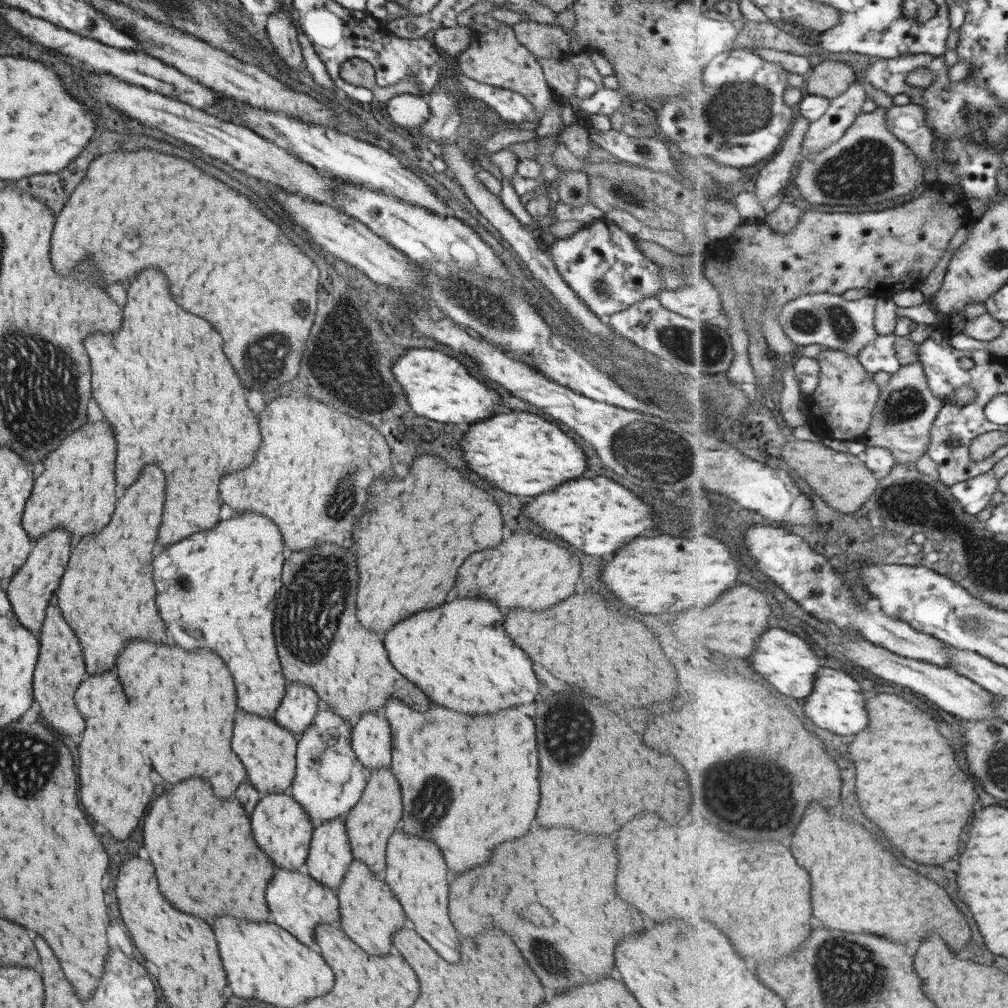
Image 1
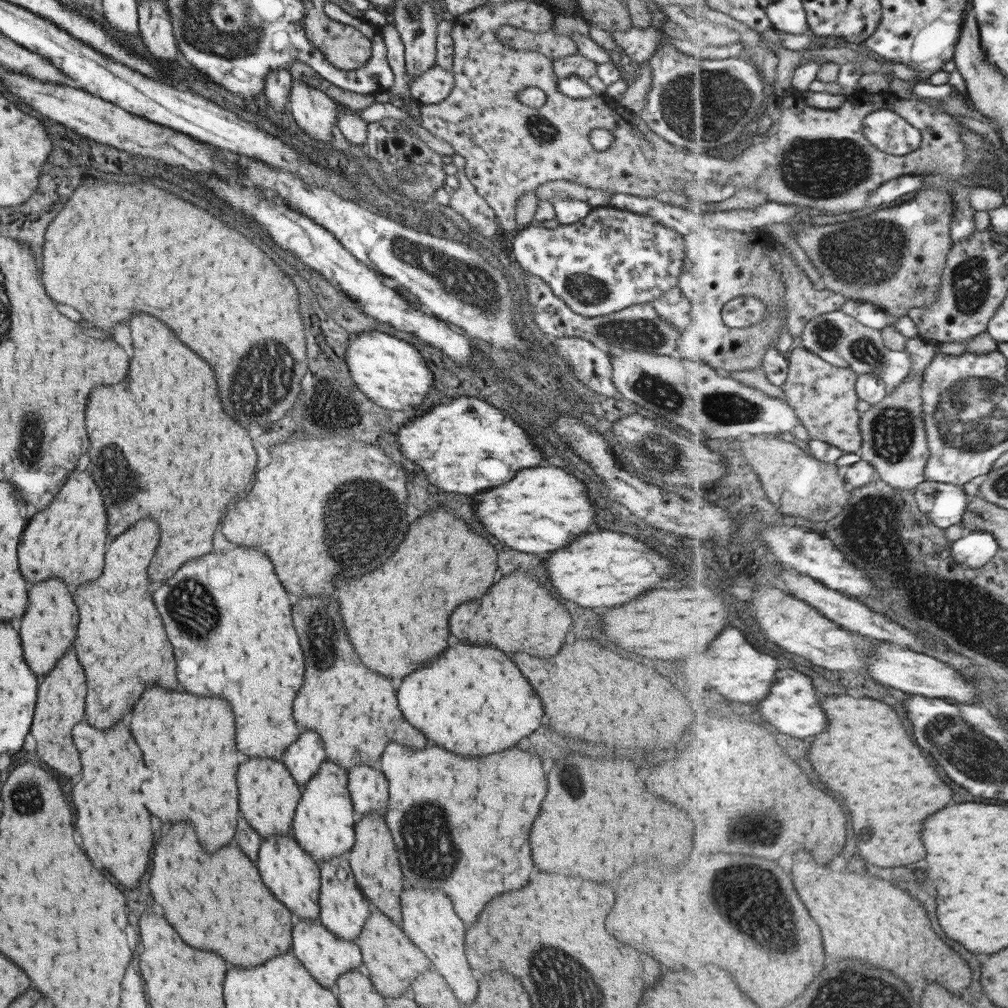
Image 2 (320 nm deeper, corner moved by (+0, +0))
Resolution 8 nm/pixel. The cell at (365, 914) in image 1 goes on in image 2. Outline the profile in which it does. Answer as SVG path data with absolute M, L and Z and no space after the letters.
M372 907L360 935L355 940L362 956L362 969L365 974L369 974L367 978L371 980L373 988L385 998L401 996L409 986L409 982L429 968L426 956L403 934L398 925L389 922L381 911Z

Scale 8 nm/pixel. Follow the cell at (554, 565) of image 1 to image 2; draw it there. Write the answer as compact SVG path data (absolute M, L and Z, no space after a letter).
M521 572L501 578L481 600L461 604L449 616L449 632L461 642L493 646L501 652L523 652L535 658L553 656L561 648L569 626L569 614L553 600L551 592L537 584L533 576Z

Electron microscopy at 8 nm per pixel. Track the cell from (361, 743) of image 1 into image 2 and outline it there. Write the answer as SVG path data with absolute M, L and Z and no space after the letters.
M358 764L347 771L346 789L353 807L354 816L359 819L370 812L382 813L388 801L386 778L376 766Z

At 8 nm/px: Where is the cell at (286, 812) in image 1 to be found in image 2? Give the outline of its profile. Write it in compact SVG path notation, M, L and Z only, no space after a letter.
M292 834L285 836L268 836L259 848L257 870L261 882L273 892L273 896L285 906L294 918L316 920L319 914L317 902L320 887L318 863L296 843Z

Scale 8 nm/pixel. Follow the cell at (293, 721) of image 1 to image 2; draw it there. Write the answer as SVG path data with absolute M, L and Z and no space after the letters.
M303 732L295 742L285 749L281 762L293 777L296 785L303 790L313 774L317 772L319 764L323 762L323 744L315 732Z

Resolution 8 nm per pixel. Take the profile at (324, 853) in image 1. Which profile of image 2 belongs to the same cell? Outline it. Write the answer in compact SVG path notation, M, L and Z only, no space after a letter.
M334 856L318 863L320 887L318 892L319 914L317 921L337 938L355 942L372 911L372 905L364 897L350 871L345 856Z

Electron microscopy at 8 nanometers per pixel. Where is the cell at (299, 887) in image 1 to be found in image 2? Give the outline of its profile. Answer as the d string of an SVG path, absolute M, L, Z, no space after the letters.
M294 918L291 927L290 952L323 988L334 989L336 980L346 972L362 969L359 947L355 942L337 938L316 920Z

